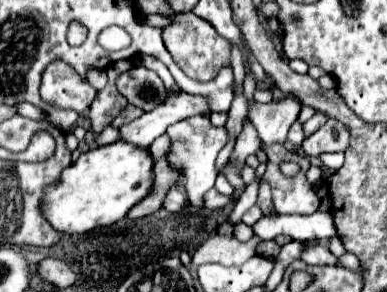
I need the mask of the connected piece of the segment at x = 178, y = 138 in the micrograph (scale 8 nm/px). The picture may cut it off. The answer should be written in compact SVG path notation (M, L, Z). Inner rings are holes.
M193 116L193 118L185 118L181 122L171 124L167 128L167 134L171 138L169 162L175 168L181 168L181 172L183 172L189 204L203 210L205 208L203 196L205 196L205 192L209 192L215 186L215 178L217 178L215 160L217 160L217 154L223 150L223 146L229 142L229 132L225 126L221 126L221 128L213 126L211 120L205 116Z

